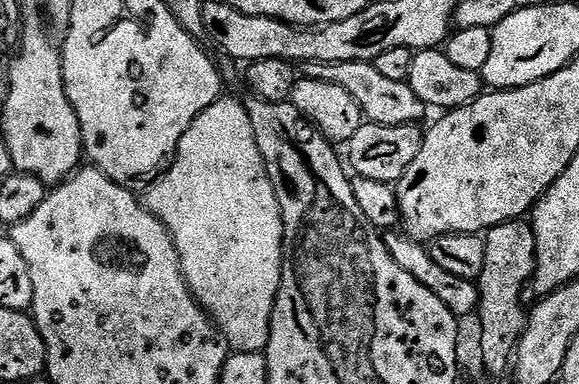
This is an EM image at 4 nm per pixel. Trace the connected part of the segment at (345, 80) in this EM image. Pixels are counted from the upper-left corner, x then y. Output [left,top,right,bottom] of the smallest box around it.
[302,60,426,126]

